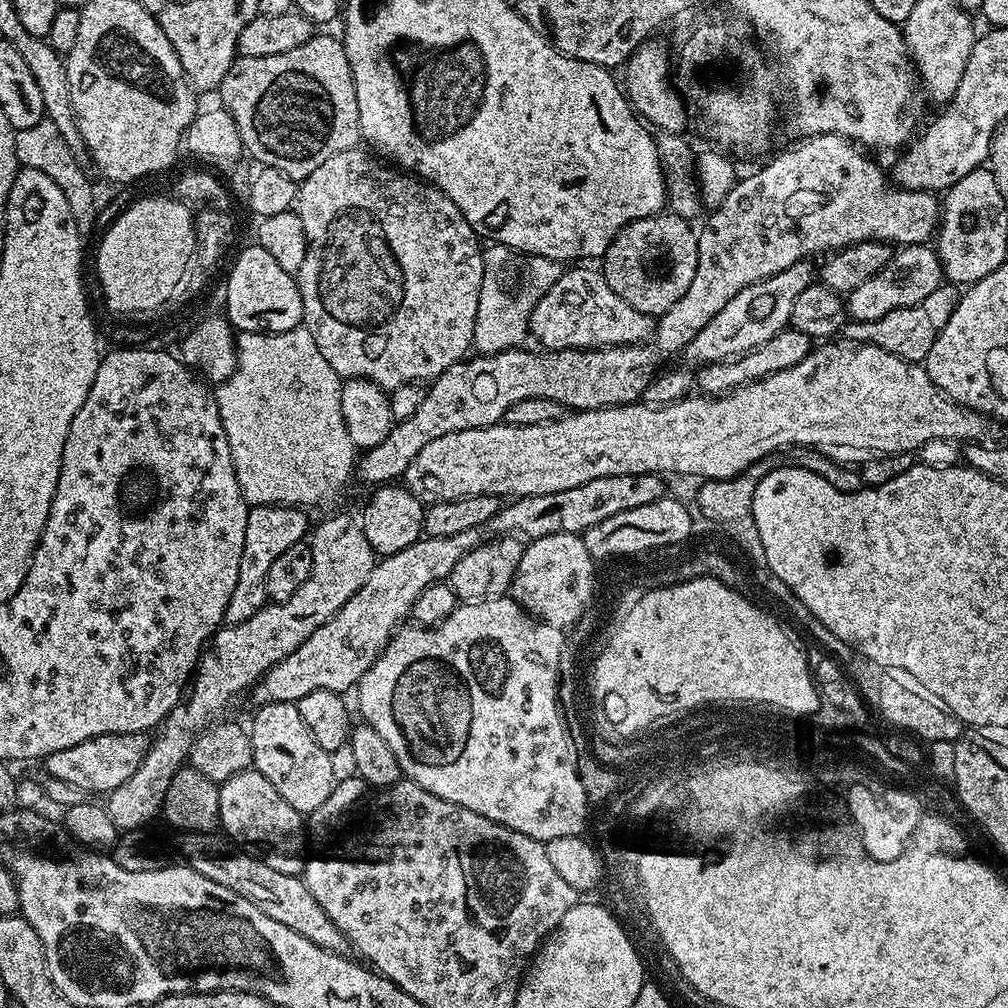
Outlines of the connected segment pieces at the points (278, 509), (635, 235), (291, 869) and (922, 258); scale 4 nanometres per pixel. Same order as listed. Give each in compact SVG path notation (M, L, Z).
M256 506L249 511L238 586L234 588L224 615L229 625L244 624L269 603L268 571L286 549L297 547L301 543L299 540L304 536L303 514L305 513L299 507L285 506Z
M657 214L647 216L641 220L630 222L610 242L610 246L604 251L602 257L602 275L604 281L631 306L635 312L641 312L653 318L659 318L686 290L690 290L690 282L694 282L694 270L698 270L698 232L692 229L689 221L683 220L681 216L671 214Z
M249 770L246 772L239 772L238 775L232 776L230 779L223 781L219 785L220 790L220 822L219 827L221 829L225 828L228 831L227 839L229 841L235 842L241 849L247 850L252 855L257 856L260 860L266 865L273 867L274 870L281 871L282 874L292 875L299 877L301 873L303 873L304 865L306 863L306 855L304 856L304 832L306 836L306 820L301 813L298 813L294 810L294 806L290 806L290 802L286 802L286 798L282 798L282 794L278 794L278 790L274 790L274 786L264 777L261 772L257 772L255 770Z
M927 243L901 247L893 255L892 261L882 270L878 270L878 274L866 278L859 287L847 293L847 315L856 322L877 320L890 314L890 310L898 310L922 302L922 298L926 298L926 294L940 287L944 279L944 267L935 247Z

